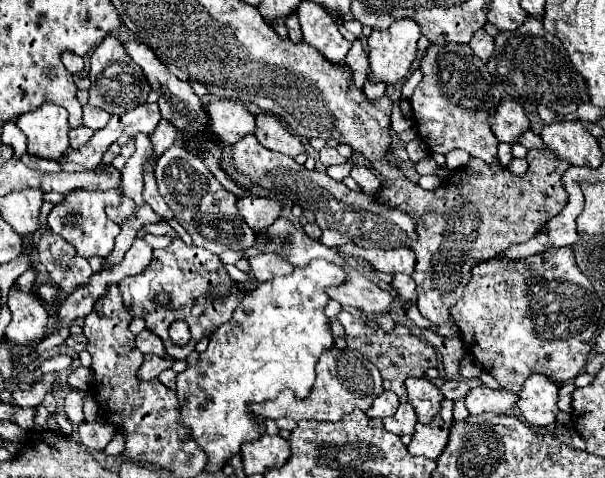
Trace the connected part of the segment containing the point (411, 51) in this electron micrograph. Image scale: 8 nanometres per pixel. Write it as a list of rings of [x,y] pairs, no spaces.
[[[411,18],[395,20],[385,30],[373,30],[369,36],[369,78],[385,84],[405,80],[417,56],[419,38],[421,28]]]

